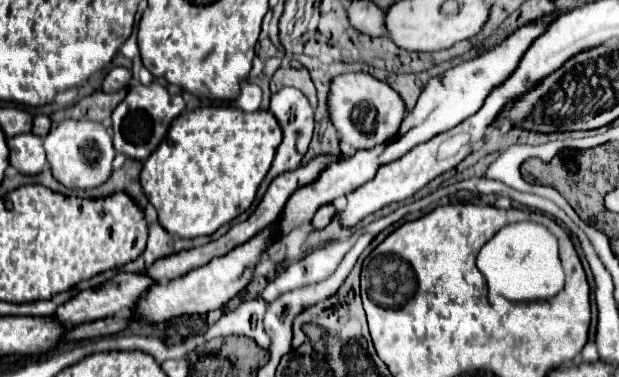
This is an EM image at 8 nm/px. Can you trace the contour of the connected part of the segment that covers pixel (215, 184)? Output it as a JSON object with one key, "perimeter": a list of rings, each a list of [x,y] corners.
{"perimeter":[[[207,106],[183,112],[173,122],[173,128],[169,128],[169,136],[161,142],[161,148],[157,148],[157,152],[153,152],[153,156],[143,164],[141,172],[143,190],[157,210],[161,226],[181,238],[209,236],[243,214],[255,200],[257,188],[267,176],[281,140],[281,126],[269,110],[243,112],[235,106]]]}

